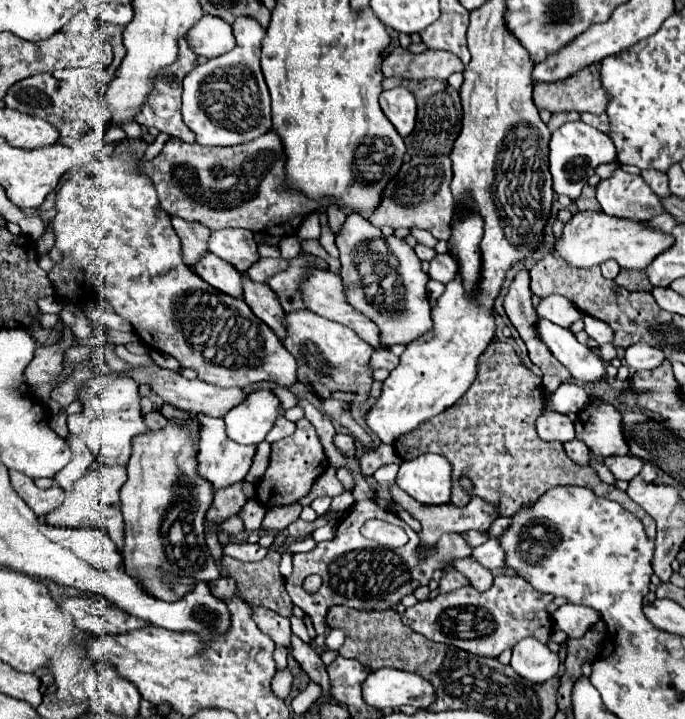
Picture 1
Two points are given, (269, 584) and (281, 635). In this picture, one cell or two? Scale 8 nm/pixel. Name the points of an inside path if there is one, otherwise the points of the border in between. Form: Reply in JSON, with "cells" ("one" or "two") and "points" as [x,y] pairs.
{"cells":"two","points":[[252,608],[264,607],[273,610],[274,612],[277,612],[280,616],[283,616],[284,618],[290,619]]}

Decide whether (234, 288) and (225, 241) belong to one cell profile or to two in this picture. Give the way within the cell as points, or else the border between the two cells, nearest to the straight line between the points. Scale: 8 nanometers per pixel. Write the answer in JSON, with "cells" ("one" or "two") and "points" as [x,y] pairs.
{"cells":"two","points":[[210,253],[214,253],[216,256],[222,258],[222,260],[226,260],[227,263],[232,264],[234,268],[237,268],[240,272],[243,273]]}

